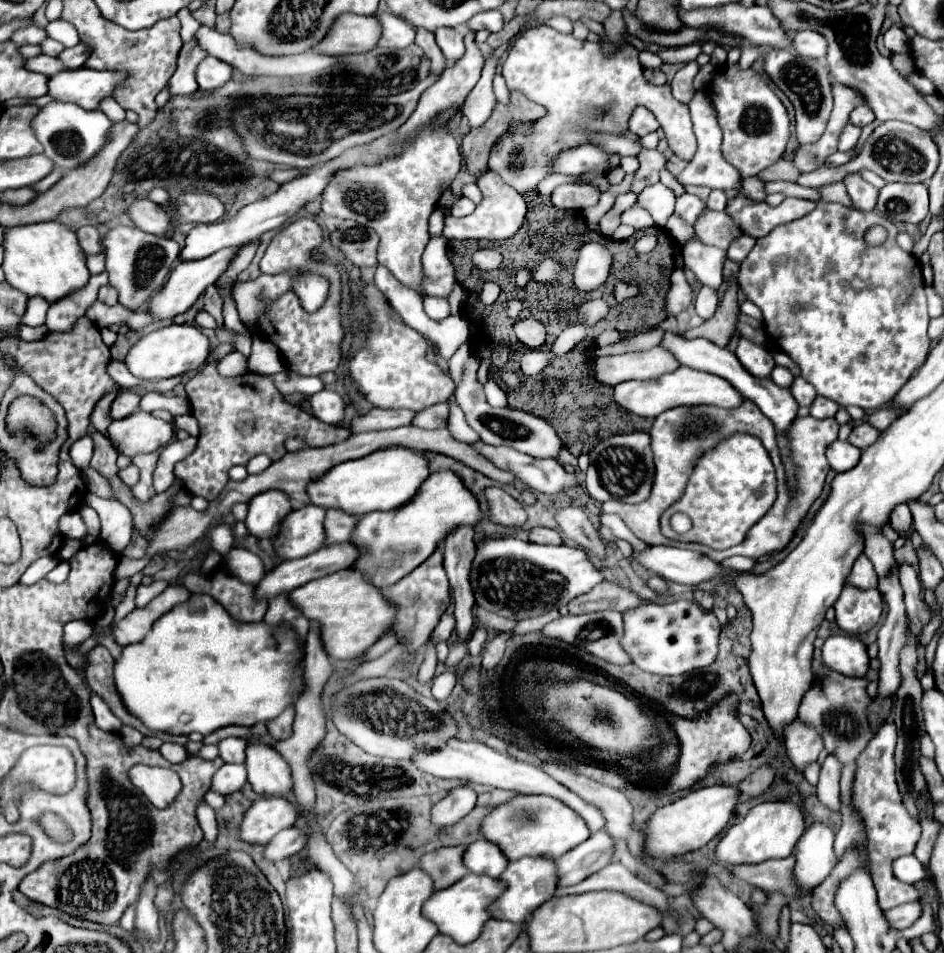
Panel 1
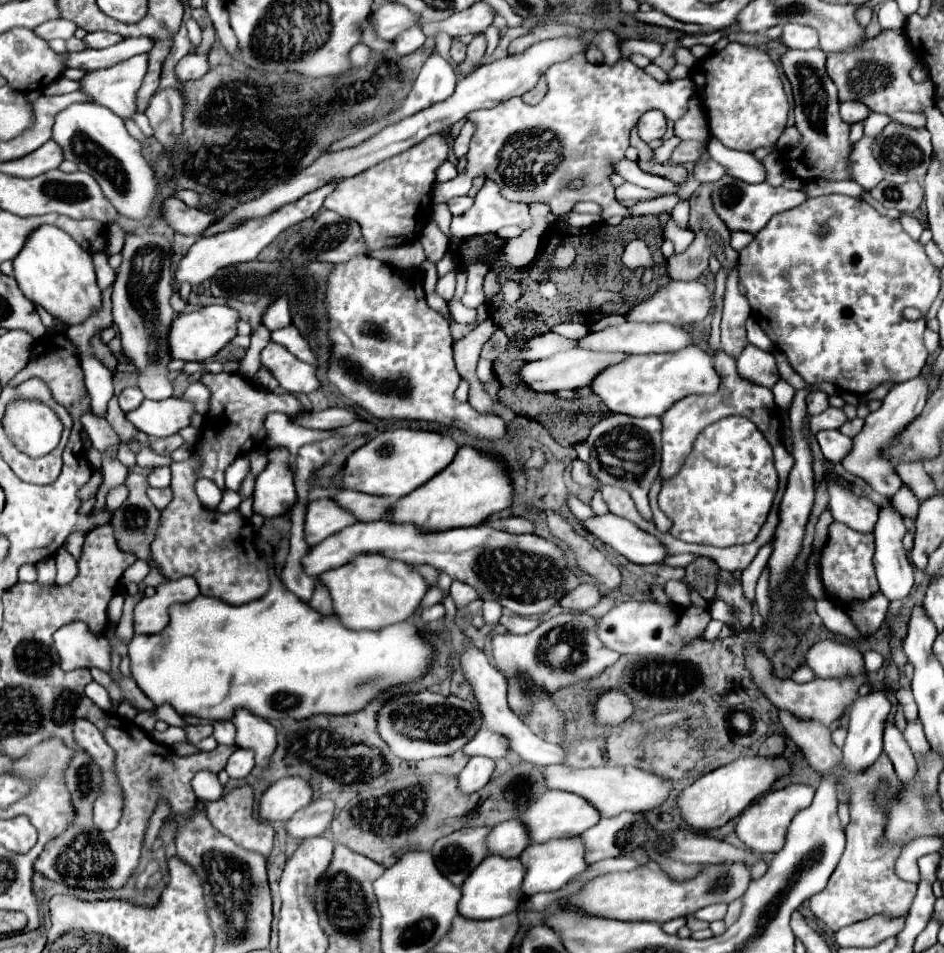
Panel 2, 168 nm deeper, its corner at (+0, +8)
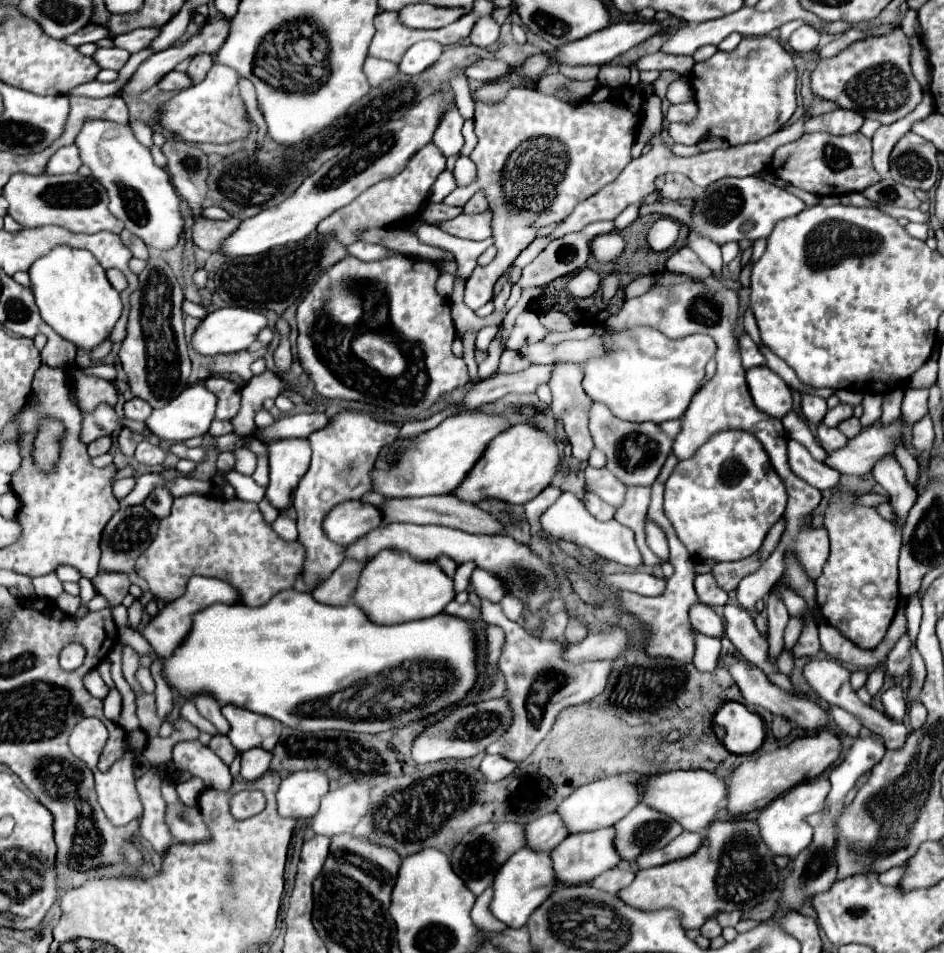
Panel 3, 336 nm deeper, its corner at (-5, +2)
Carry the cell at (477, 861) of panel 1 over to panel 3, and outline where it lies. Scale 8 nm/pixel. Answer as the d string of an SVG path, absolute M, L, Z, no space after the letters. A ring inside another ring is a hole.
M546 814L538 820L526 824L526 848L534 848L534 852L550 852L568 836L558 814Z

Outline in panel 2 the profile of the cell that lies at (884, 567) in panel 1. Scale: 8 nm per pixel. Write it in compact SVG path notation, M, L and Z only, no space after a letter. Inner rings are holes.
M825 480L825 482L831 496L829 506L831 506L833 518L857 532L865 532L865 534L871 532L873 526L877 524L879 506L873 504L869 498L853 496L853 492L843 488L837 480Z

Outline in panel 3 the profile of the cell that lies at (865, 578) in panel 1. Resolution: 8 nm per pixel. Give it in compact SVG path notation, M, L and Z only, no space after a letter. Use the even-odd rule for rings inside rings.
M836 494L826 510L824 528L830 534L830 556L824 564L824 572L816 578L818 590L818 610L826 618L826 622L838 628L848 640L856 646L874 650L886 636L888 626L896 614L898 606L898 552L902 546L902 532L894 528L892 522L878 516L874 508L860 508L852 506L856 496L852 494Z

